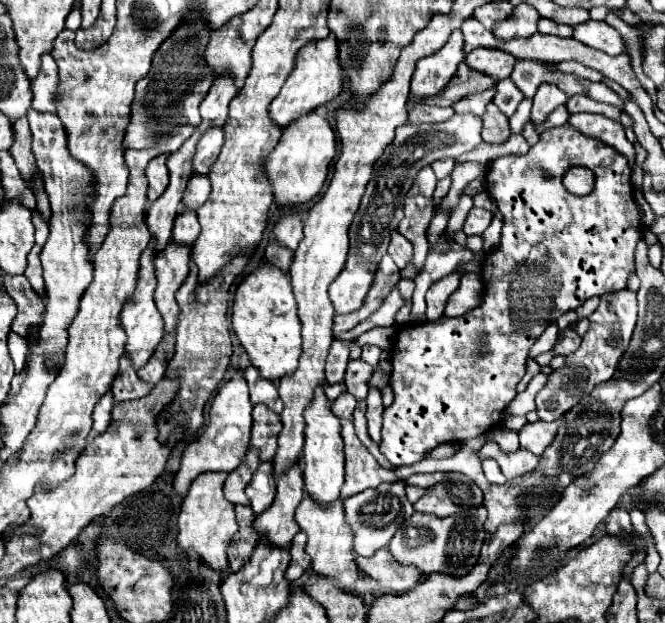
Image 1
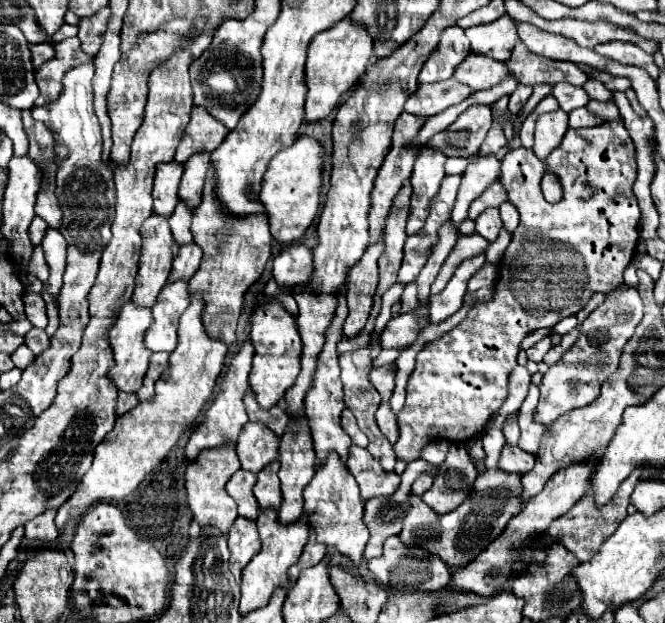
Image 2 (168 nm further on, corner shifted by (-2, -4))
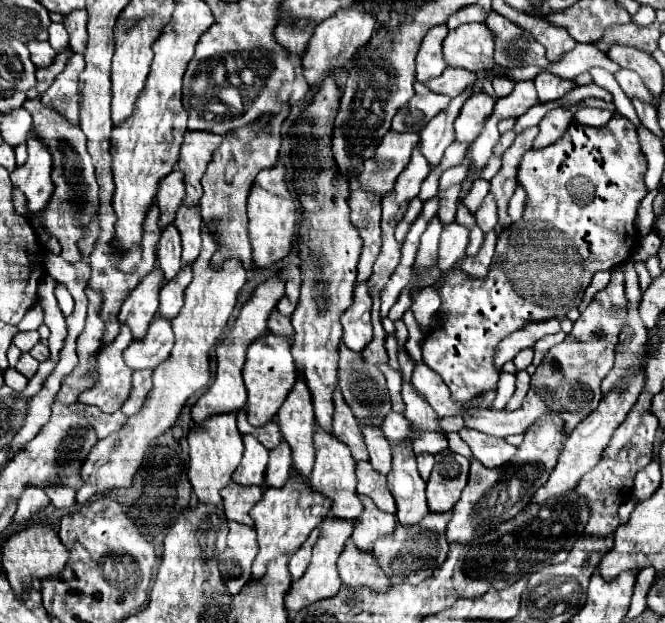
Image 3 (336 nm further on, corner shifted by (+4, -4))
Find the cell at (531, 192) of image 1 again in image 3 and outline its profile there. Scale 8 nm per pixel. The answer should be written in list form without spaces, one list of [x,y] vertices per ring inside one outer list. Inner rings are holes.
[[[621,114],[615,116],[601,128],[571,124],[567,132],[551,146],[543,150],[527,150],[519,162],[517,182],[527,192],[525,212],[523,218],[511,226],[507,226],[497,242],[519,242],[513,246],[511,254],[501,250],[497,254],[499,264],[511,264],[509,256],[521,256],[521,270],[523,270],[523,284],[511,284],[511,276],[499,268],[499,264],[491,264],[487,278],[465,278],[461,270],[451,270],[443,286],[439,288],[441,294],[441,308],[443,320],[439,328],[431,330],[431,334],[423,340],[423,362],[435,370],[447,388],[451,390],[451,398],[455,402],[471,402],[473,398],[495,390],[499,382],[499,370],[493,364],[497,344],[507,338],[509,334],[525,328],[531,322],[541,322],[547,318],[563,318],[571,308],[577,308],[585,288],[591,284],[595,272],[599,270],[613,270],[623,260],[629,260],[637,240],[637,208],[639,202],[645,198],[647,190],[643,184],[645,174],[645,158],[639,150],[635,126]]]

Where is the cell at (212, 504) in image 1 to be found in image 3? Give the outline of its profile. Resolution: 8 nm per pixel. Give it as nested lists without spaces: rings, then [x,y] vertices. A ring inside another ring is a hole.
[[[217,414],[207,418],[207,422],[203,422],[203,428],[193,428],[191,436],[189,436],[189,484],[193,488],[193,494],[197,496],[197,502],[203,504],[213,504],[213,506],[221,506],[223,498],[221,498],[221,490],[223,486],[227,486],[231,482],[231,474],[233,470],[239,466],[243,456],[243,440],[241,434],[237,430],[237,420],[235,414]]]

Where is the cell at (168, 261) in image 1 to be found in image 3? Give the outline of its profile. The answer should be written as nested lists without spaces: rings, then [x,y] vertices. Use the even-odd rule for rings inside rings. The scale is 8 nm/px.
[[[155,316],[155,320],[151,320],[151,328],[147,328],[147,336],[143,336],[143,340],[133,340],[123,352],[123,358],[127,366],[131,366],[133,370],[155,368],[169,356],[171,348],[173,348],[171,322],[163,320],[161,316]]]

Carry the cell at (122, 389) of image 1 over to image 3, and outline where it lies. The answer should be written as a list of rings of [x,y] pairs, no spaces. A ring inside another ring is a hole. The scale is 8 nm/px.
[[[87,406],[87,414],[89,414],[91,424],[93,424],[95,432],[97,432],[97,438],[105,438],[111,432],[117,432],[127,422],[127,416],[121,410],[119,412],[113,412],[113,414],[107,414],[101,408]]]

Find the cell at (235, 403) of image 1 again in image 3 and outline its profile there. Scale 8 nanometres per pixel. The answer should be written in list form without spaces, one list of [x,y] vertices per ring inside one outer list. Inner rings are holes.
[[[273,276],[269,278],[265,284],[261,284],[251,300],[243,306],[241,314],[237,316],[233,328],[227,332],[227,336],[217,344],[217,374],[215,374],[215,380],[211,384],[211,388],[195,402],[195,406],[191,408],[191,422],[193,426],[203,426],[203,422],[207,418],[211,418],[213,414],[227,414],[227,412],[235,412],[235,410],[241,410],[245,406],[245,400],[247,400],[247,390],[245,390],[245,384],[243,384],[243,378],[241,378],[241,368],[245,364],[245,352],[247,352],[247,346],[263,336],[267,332],[267,316],[269,312],[275,308],[277,300],[283,296],[283,282]]]

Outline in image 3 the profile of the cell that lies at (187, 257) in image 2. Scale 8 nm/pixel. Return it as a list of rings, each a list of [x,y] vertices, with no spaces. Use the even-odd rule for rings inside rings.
[[[183,264],[181,270],[177,272],[175,280],[171,280],[171,284],[165,284],[159,292],[159,310],[157,314],[163,318],[175,318],[183,306],[183,292],[191,282],[191,264]]]

